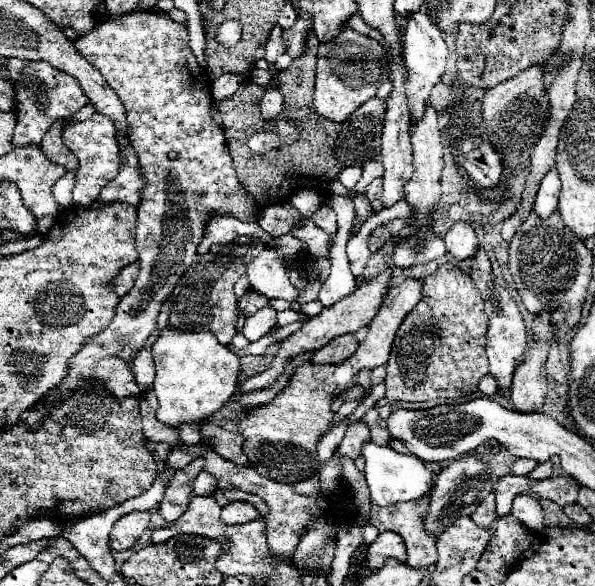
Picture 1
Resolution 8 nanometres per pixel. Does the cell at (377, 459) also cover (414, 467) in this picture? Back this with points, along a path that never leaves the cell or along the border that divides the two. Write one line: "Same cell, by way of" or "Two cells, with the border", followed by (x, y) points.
Same cell, by way of (395, 461)

